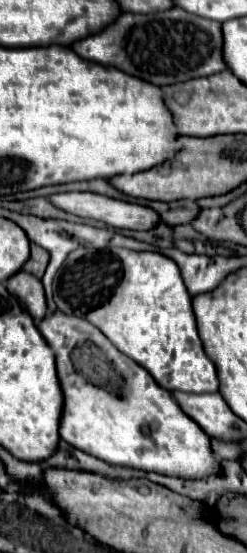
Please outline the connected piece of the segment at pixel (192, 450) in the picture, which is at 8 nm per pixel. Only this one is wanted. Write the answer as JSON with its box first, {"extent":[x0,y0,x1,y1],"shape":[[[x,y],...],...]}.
{"extent":[39,311,223,479],"shape":[[[57,311],[43,319],[39,331],[55,353],[65,393],[61,439],[117,467],[133,467],[179,479],[223,475],[209,435],[181,411],[173,395],[157,385],[149,371],[111,345],[97,327]]]}

